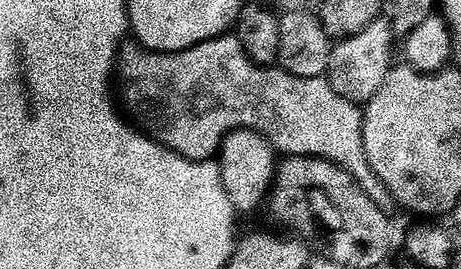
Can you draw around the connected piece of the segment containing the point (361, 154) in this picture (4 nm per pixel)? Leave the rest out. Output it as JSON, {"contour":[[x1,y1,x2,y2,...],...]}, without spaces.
{"contour":[[237,35,218,36,183,52,153,52,137,42,123,43,116,61,116,92,126,103,125,111,131,112,133,123,151,140,182,156,185,160,214,160,221,153,222,144,229,132,250,128,261,132,274,147,275,153,287,156,315,156,341,166,352,179,376,202,387,210,395,207,390,192,368,162,364,150,364,112,359,105,332,90,329,79,323,77,300,78,279,66,254,63,238,41]]}

